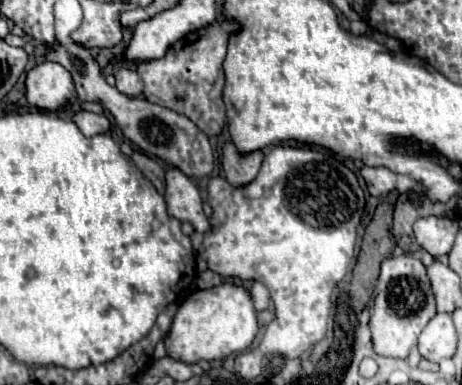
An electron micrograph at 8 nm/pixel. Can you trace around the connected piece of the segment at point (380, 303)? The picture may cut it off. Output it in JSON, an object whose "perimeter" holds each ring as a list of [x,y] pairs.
{"perimeter":[[[412,254],[386,258],[382,262],[382,272],[376,282],[374,298],[368,306],[368,312],[370,312],[374,350],[380,356],[406,358],[408,352],[416,346],[424,326],[436,314],[436,300],[434,300],[424,264]]]}

